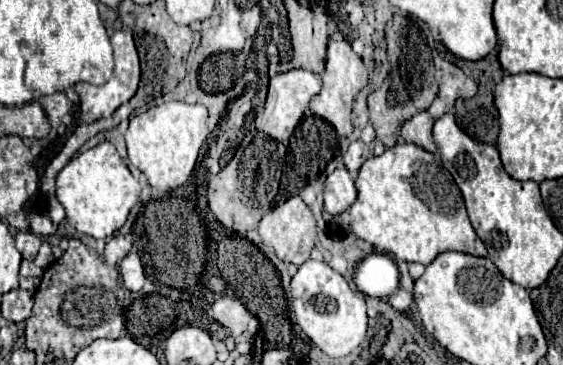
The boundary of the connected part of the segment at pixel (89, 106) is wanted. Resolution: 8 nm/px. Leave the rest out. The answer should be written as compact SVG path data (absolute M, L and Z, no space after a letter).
M120 29L112 35L112 55L116 57L116 69L110 81L104 85L92 85L92 83L76 83L74 89L80 95L80 111L82 111L82 121L94 123L102 117L110 117L120 105L130 101L138 89L140 83L140 61L138 61L138 51L134 47L134 39L130 29Z

